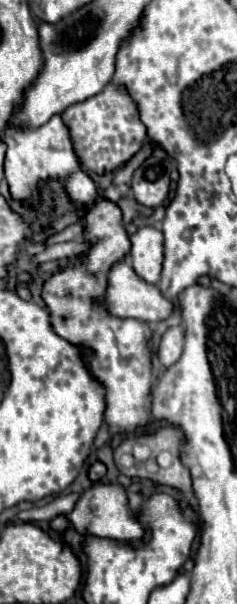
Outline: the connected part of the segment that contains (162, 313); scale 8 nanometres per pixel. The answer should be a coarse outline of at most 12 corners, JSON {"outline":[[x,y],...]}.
{"outline":[[126,261],[110,269],[106,307],[116,317],[164,321],[174,303]]}

